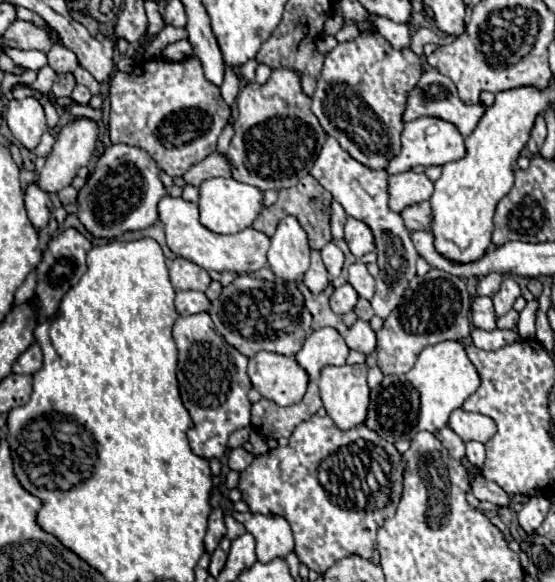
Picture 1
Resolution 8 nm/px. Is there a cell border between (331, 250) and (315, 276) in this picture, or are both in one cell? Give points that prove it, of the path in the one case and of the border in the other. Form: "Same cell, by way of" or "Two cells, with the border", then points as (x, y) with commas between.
Two cells, with the border (319, 250), (322, 256), (322, 261), (324, 262), (324, 265), (328, 270), (329, 276), (332, 278), (333, 281)

